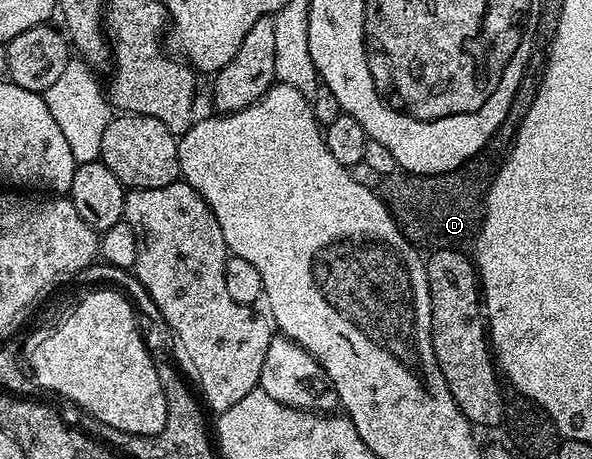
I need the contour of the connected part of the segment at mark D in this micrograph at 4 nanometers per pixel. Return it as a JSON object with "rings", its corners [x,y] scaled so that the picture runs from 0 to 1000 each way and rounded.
{"rings":[[[900,224],[877,257],[877,270],[867,288],[843,283],[828,301],[811,331],[806,331],[767,375],[743,375],[740,383],[709,383],[699,375],[669,373],[662,383],[649,386],[649,436],[664,436],[666,460],[676,471],[677,488],[688,492],[699,525],[726,532],[726,542],[740,558],[777,558],[792,577],[799,606],[799,636],[814,658],[823,651],[819,636],[819,593],[813,593],[813,514],[819,505],[819,488],[826,488],[826,427],[833,427],[833,410],[840,410],[840,392],[846,392],[846,375],[860,366],[860,349],[867,349],[867,331],[873,331],[873,314],[880,314],[880,285],[887,279],[887,261],[904,248],[907,229]]]}

